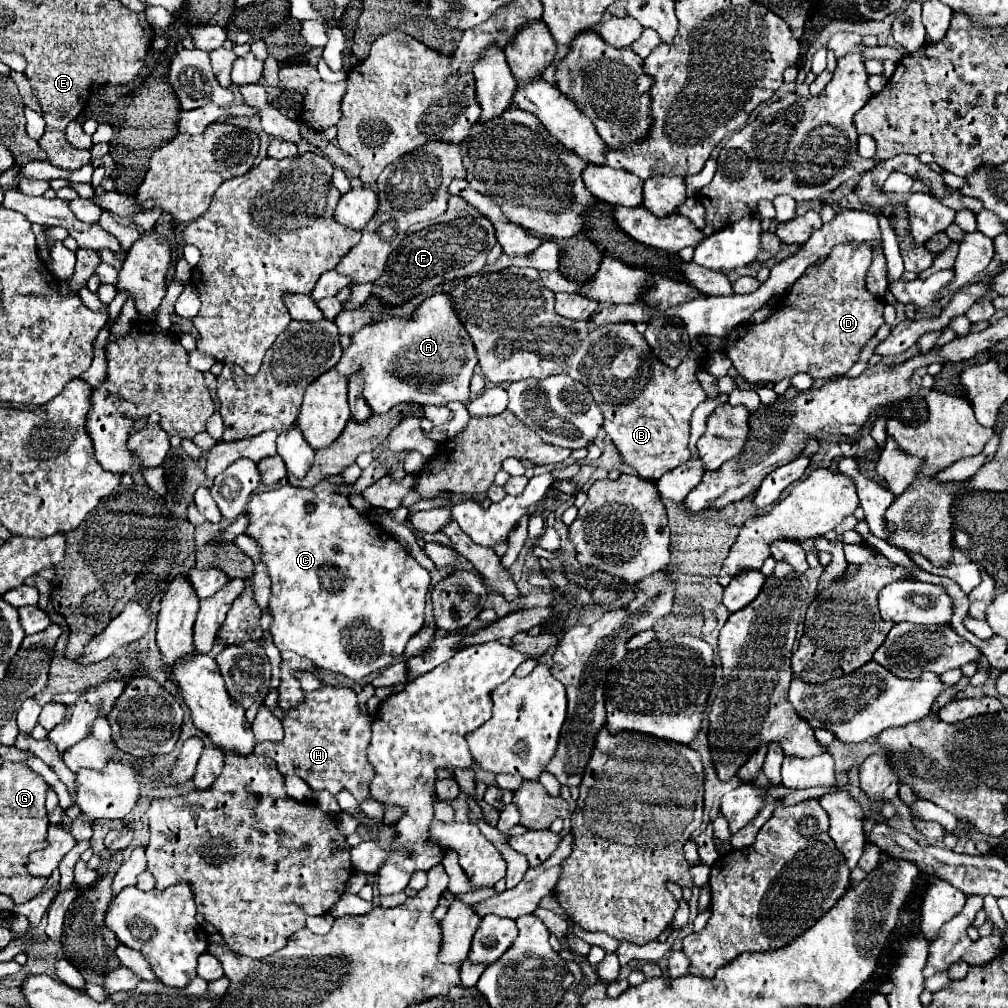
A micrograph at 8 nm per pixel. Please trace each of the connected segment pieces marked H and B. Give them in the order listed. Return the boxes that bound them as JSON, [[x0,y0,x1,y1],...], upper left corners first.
[[255,684,375,804],[443,268,707,480]]

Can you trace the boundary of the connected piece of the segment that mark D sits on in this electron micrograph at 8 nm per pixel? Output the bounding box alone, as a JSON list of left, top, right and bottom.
[727,244,883,384]

